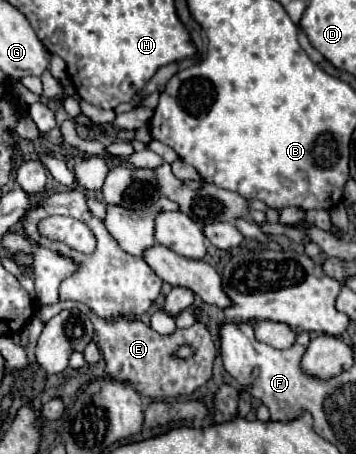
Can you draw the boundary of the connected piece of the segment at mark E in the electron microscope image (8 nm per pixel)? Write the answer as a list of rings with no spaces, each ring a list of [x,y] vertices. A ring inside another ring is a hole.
[[[58,301],[52,305],[41,308],[39,319],[43,324],[64,309],[79,309],[85,311],[99,335],[99,349],[107,361],[107,371],[115,379],[129,379],[135,383],[137,391],[141,395],[153,397],[153,399],[167,399],[167,397],[179,397],[179,395],[191,395],[197,387],[207,383],[213,377],[213,339],[203,321],[197,317],[193,327],[189,329],[175,329],[171,335],[159,335],[153,331],[149,325],[137,319],[125,319],[125,315],[113,317],[113,319],[103,319],[95,315],[87,305],[77,303],[77,301]],[[179,341],[189,341],[195,347],[193,359],[173,359],[171,353],[177,349]]]

